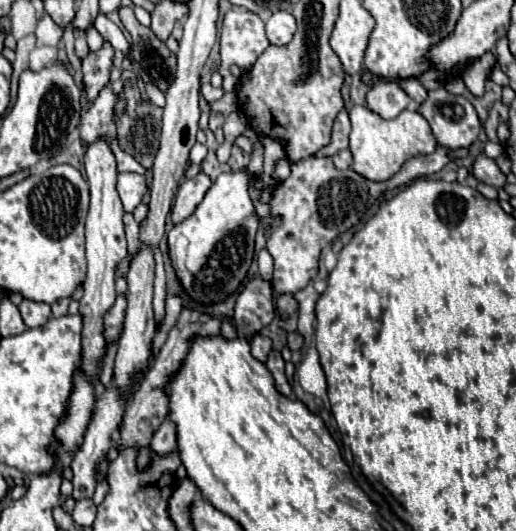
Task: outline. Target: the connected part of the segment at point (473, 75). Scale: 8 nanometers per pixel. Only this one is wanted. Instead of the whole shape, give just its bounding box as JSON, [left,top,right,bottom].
[462,53,494,97]

